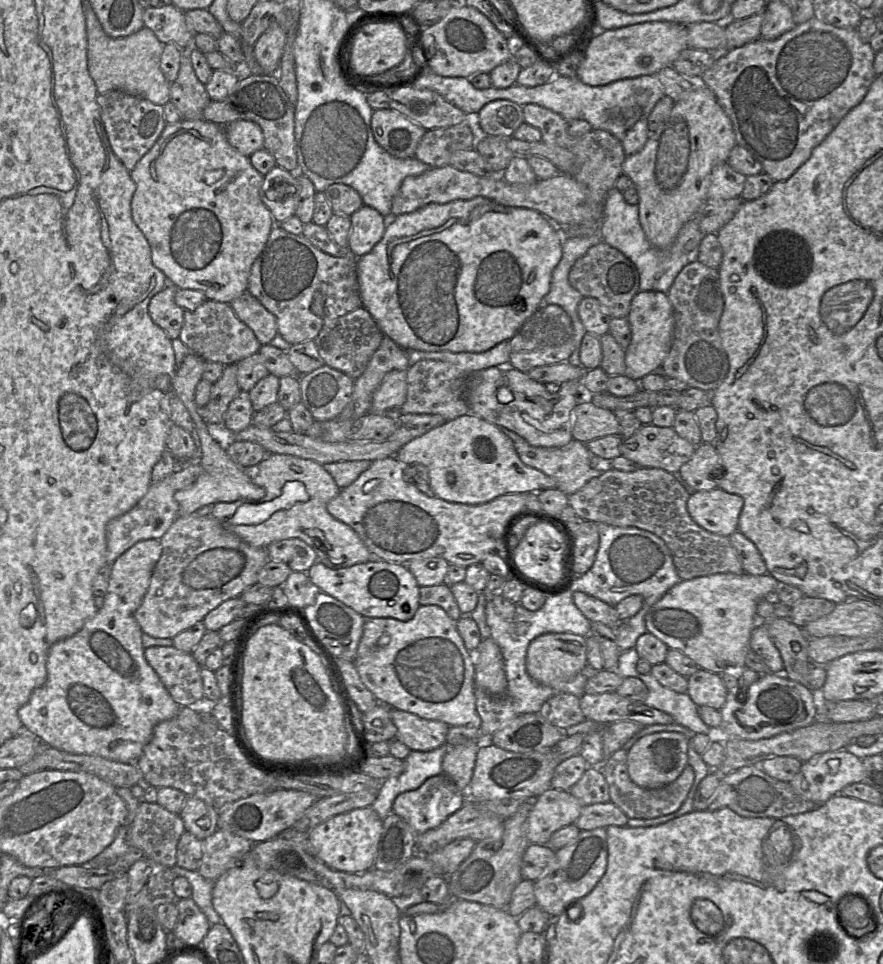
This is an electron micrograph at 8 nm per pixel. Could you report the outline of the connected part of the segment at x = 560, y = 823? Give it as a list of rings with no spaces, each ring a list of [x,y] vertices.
[[[551,787],[537,796],[527,818],[529,843],[549,845],[552,834],[574,824],[584,806],[569,790]]]

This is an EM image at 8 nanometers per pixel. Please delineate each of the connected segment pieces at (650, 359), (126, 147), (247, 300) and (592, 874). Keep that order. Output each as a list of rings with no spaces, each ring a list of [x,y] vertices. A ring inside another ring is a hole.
[[[639,291],[631,301],[627,320],[631,328],[631,342],[625,349],[624,376],[640,381],[656,369],[661,369],[668,355],[674,331],[674,311],[666,293]]]
[[[118,90],[98,93],[96,101],[110,146],[117,158],[131,171],[151,149],[167,124],[163,106]]]
[[[248,291],[229,304],[237,317],[254,332],[261,345],[269,344],[277,336],[275,316]]]
[[[606,828],[584,830],[571,844],[555,850],[554,861],[542,877],[534,883],[536,906],[550,917],[560,916],[573,902],[589,894],[601,880],[607,869],[608,849]]]

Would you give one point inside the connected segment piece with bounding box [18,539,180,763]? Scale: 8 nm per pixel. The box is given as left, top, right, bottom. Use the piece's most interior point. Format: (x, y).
(101, 697)

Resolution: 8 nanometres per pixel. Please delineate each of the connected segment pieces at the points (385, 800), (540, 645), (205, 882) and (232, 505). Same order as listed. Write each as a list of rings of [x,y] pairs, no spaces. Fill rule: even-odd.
[[[443,744],[431,751],[411,751],[404,759],[405,769],[399,776],[384,780],[372,809],[384,820],[392,813],[393,802],[404,792],[418,789],[428,778],[443,774],[442,761],[448,750],[453,747]]]
[[[570,632],[545,633],[534,638],[526,655],[526,670],[540,684],[554,687],[571,681],[587,665],[586,637]]]
[[[174,865],[171,870],[179,876],[185,877],[192,887],[191,898],[201,909],[211,925],[223,923],[221,917],[215,911],[212,903],[212,890],[214,882],[204,878],[198,870],[187,870]]]
[[[268,453],[257,465],[256,476],[251,480],[265,490],[261,500],[217,502],[209,513],[228,525],[228,530],[244,542],[266,548],[278,540],[299,538],[314,549],[318,562],[333,569],[375,559],[358,534],[327,511],[328,502],[341,488],[321,463],[288,454]]]

